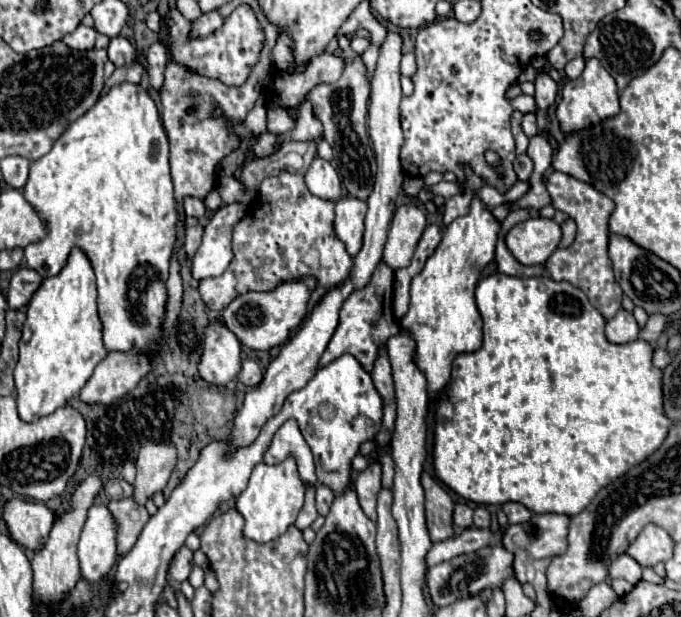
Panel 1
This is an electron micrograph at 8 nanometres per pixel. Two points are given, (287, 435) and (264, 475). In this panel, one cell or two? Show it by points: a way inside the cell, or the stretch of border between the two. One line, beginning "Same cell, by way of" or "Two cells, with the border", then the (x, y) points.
Two cells, with the border (263, 462), (265, 462), (267, 465), (273, 466), (283, 463), (285, 459), (293, 458), (296, 463), (296, 470), (299, 472), (299, 477), (306, 486)

